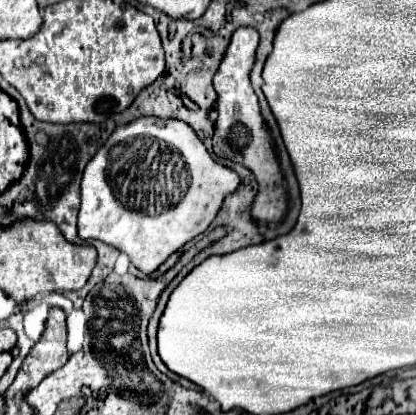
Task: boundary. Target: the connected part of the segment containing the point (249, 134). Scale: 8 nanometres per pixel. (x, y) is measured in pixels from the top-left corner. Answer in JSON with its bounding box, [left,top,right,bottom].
[214,29,288,223]

